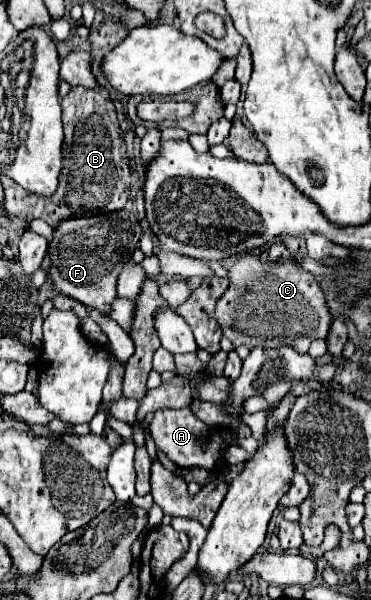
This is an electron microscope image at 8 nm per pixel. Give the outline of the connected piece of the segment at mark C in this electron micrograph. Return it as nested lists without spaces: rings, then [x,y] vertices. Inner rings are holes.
[[[245,253],[239,255],[237,261],[229,267],[229,289],[225,295],[217,301],[217,321],[229,339],[237,348],[240,345],[263,347],[263,349],[277,349],[283,345],[293,347],[297,353],[307,353],[313,339],[325,339],[329,331],[329,307],[325,303],[323,291],[317,283],[317,279],[311,273],[305,273],[299,265],[291,261],[279,261],[279,263],[263,263],[259,257]]]

